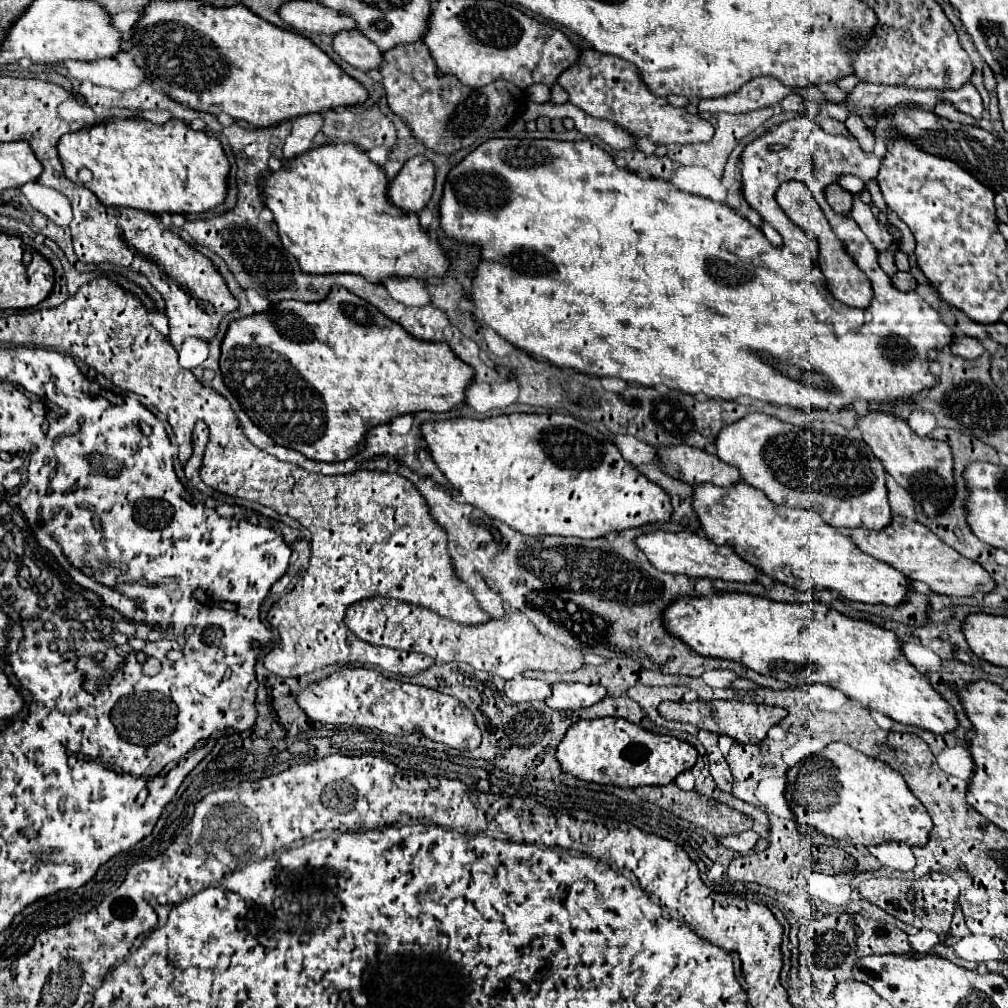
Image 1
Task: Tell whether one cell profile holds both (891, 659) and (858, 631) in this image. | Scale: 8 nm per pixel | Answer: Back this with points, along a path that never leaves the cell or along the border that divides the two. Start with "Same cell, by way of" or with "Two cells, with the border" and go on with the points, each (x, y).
Same cell, by way of (879, 644)

